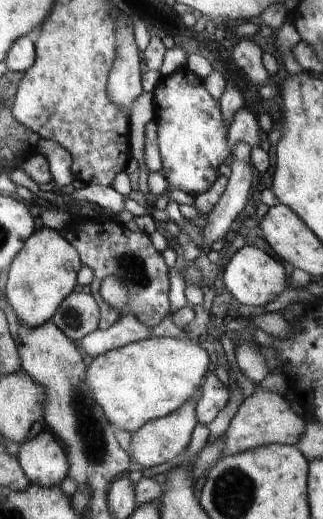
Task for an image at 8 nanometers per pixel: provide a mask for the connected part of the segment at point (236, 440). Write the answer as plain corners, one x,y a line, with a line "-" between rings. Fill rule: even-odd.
260,384
255,385
254,392
243,399
242,405
239,405
224,433
225,449
222,451
223,456
238,454
242,450
271,444
295,446
303,437
304,421
300,415
296,415
290,409
288,402
285,397
280,397
280,393
272,392

